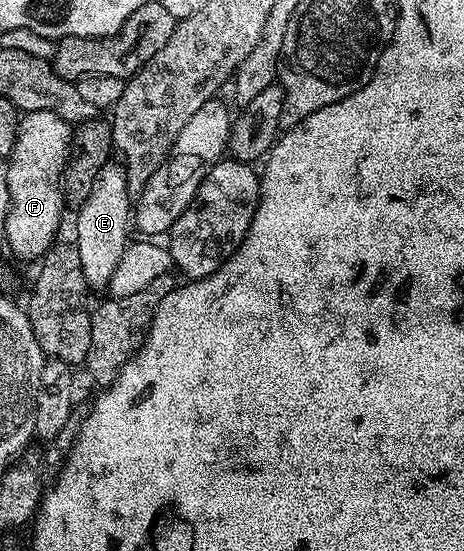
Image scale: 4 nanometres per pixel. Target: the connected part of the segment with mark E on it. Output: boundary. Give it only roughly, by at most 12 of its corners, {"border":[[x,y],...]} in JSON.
{"border":[[121,163],[102,167],[72,240],[91,289],[109,281],[131,239]]}

